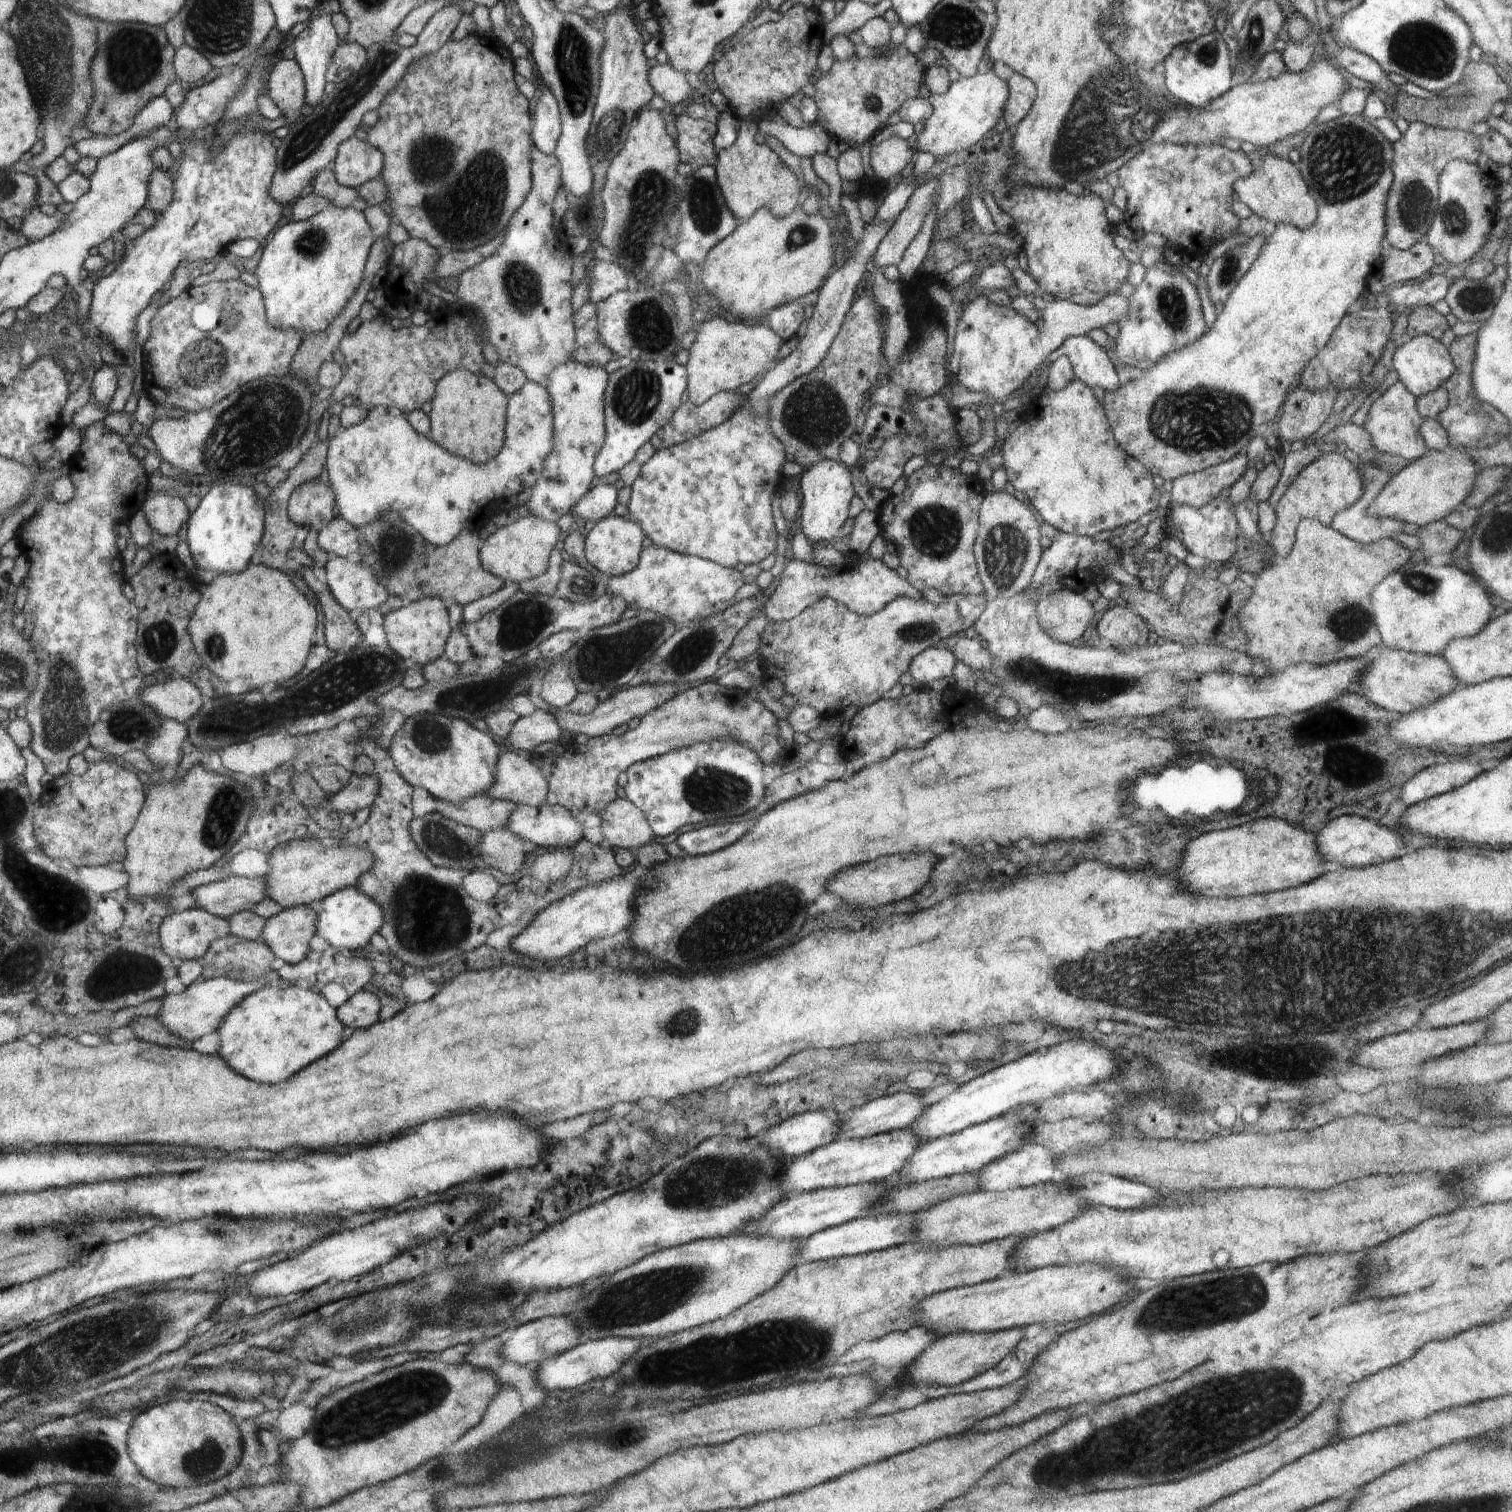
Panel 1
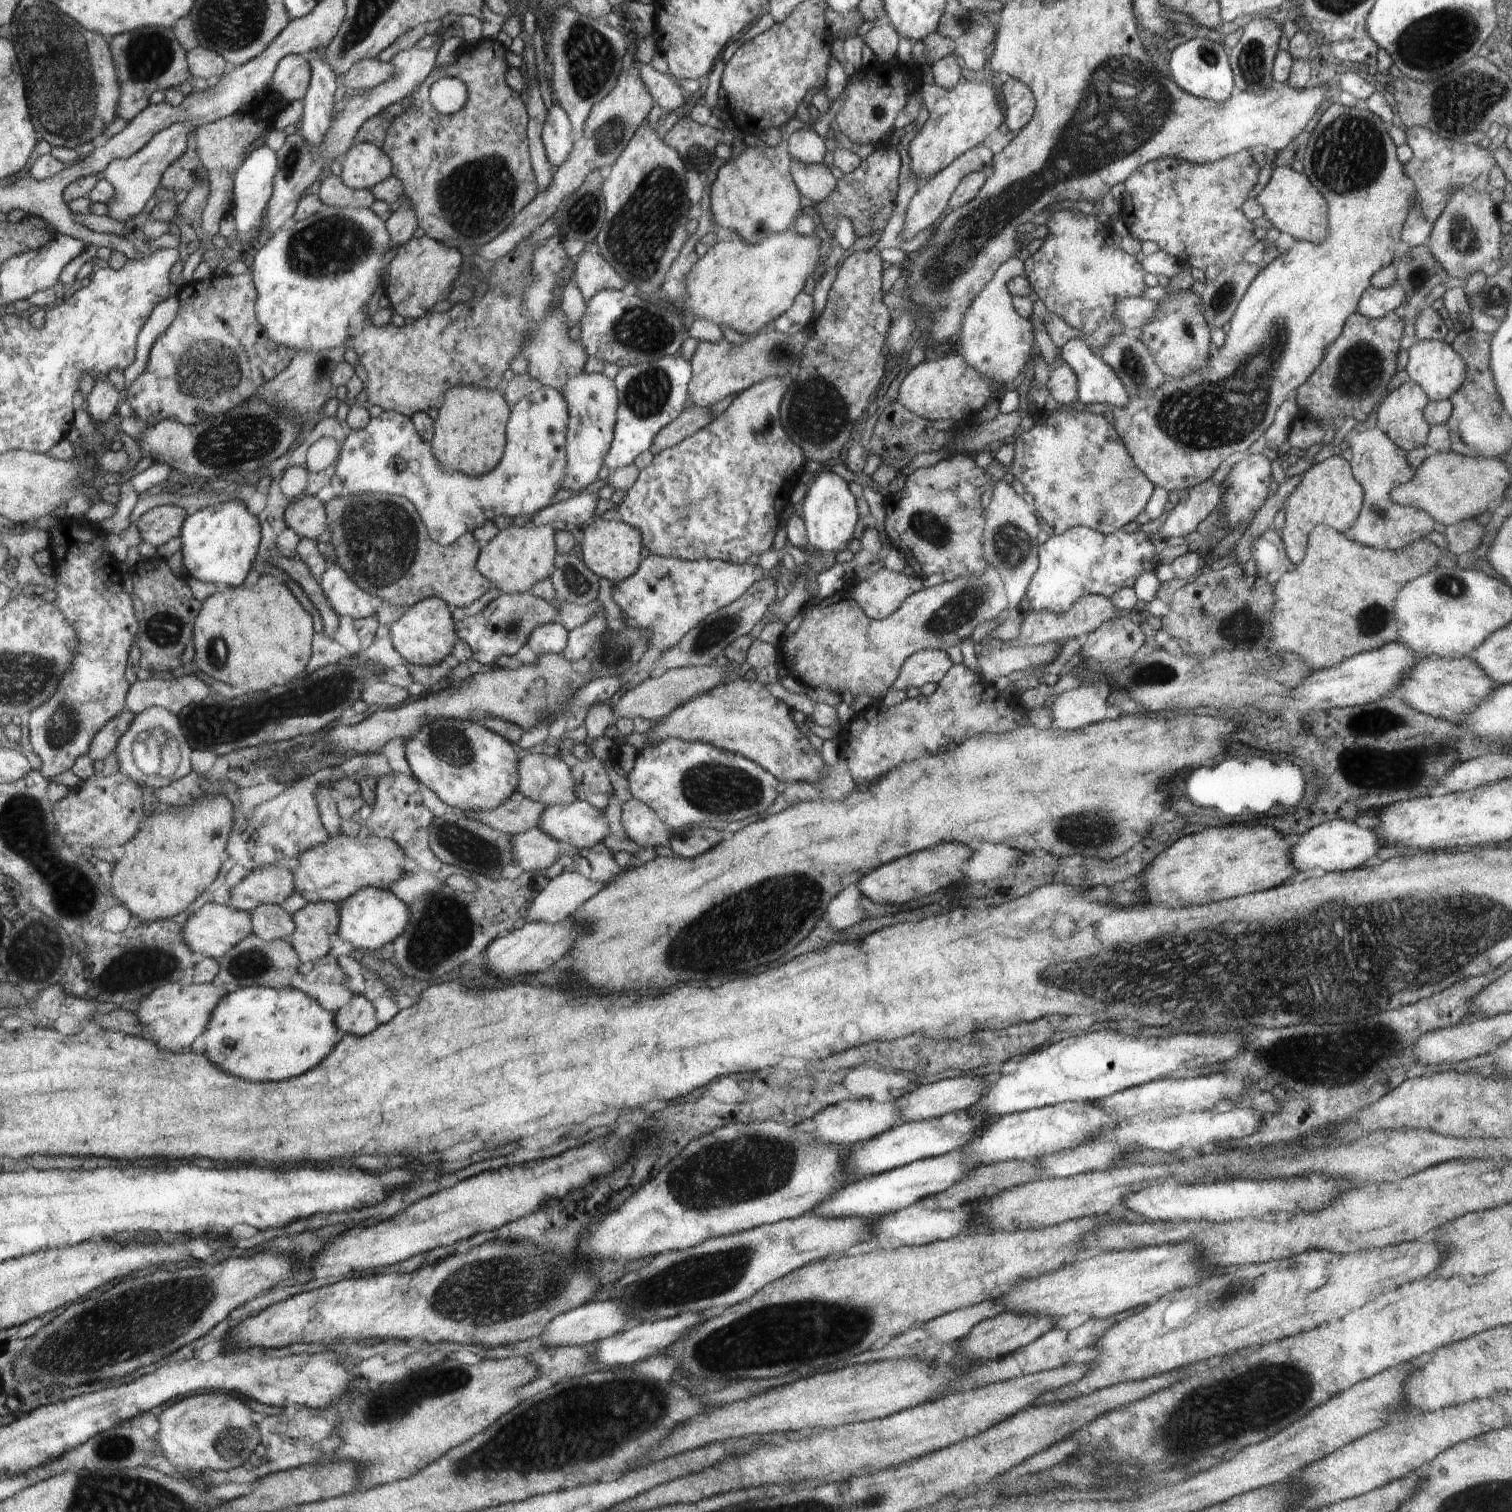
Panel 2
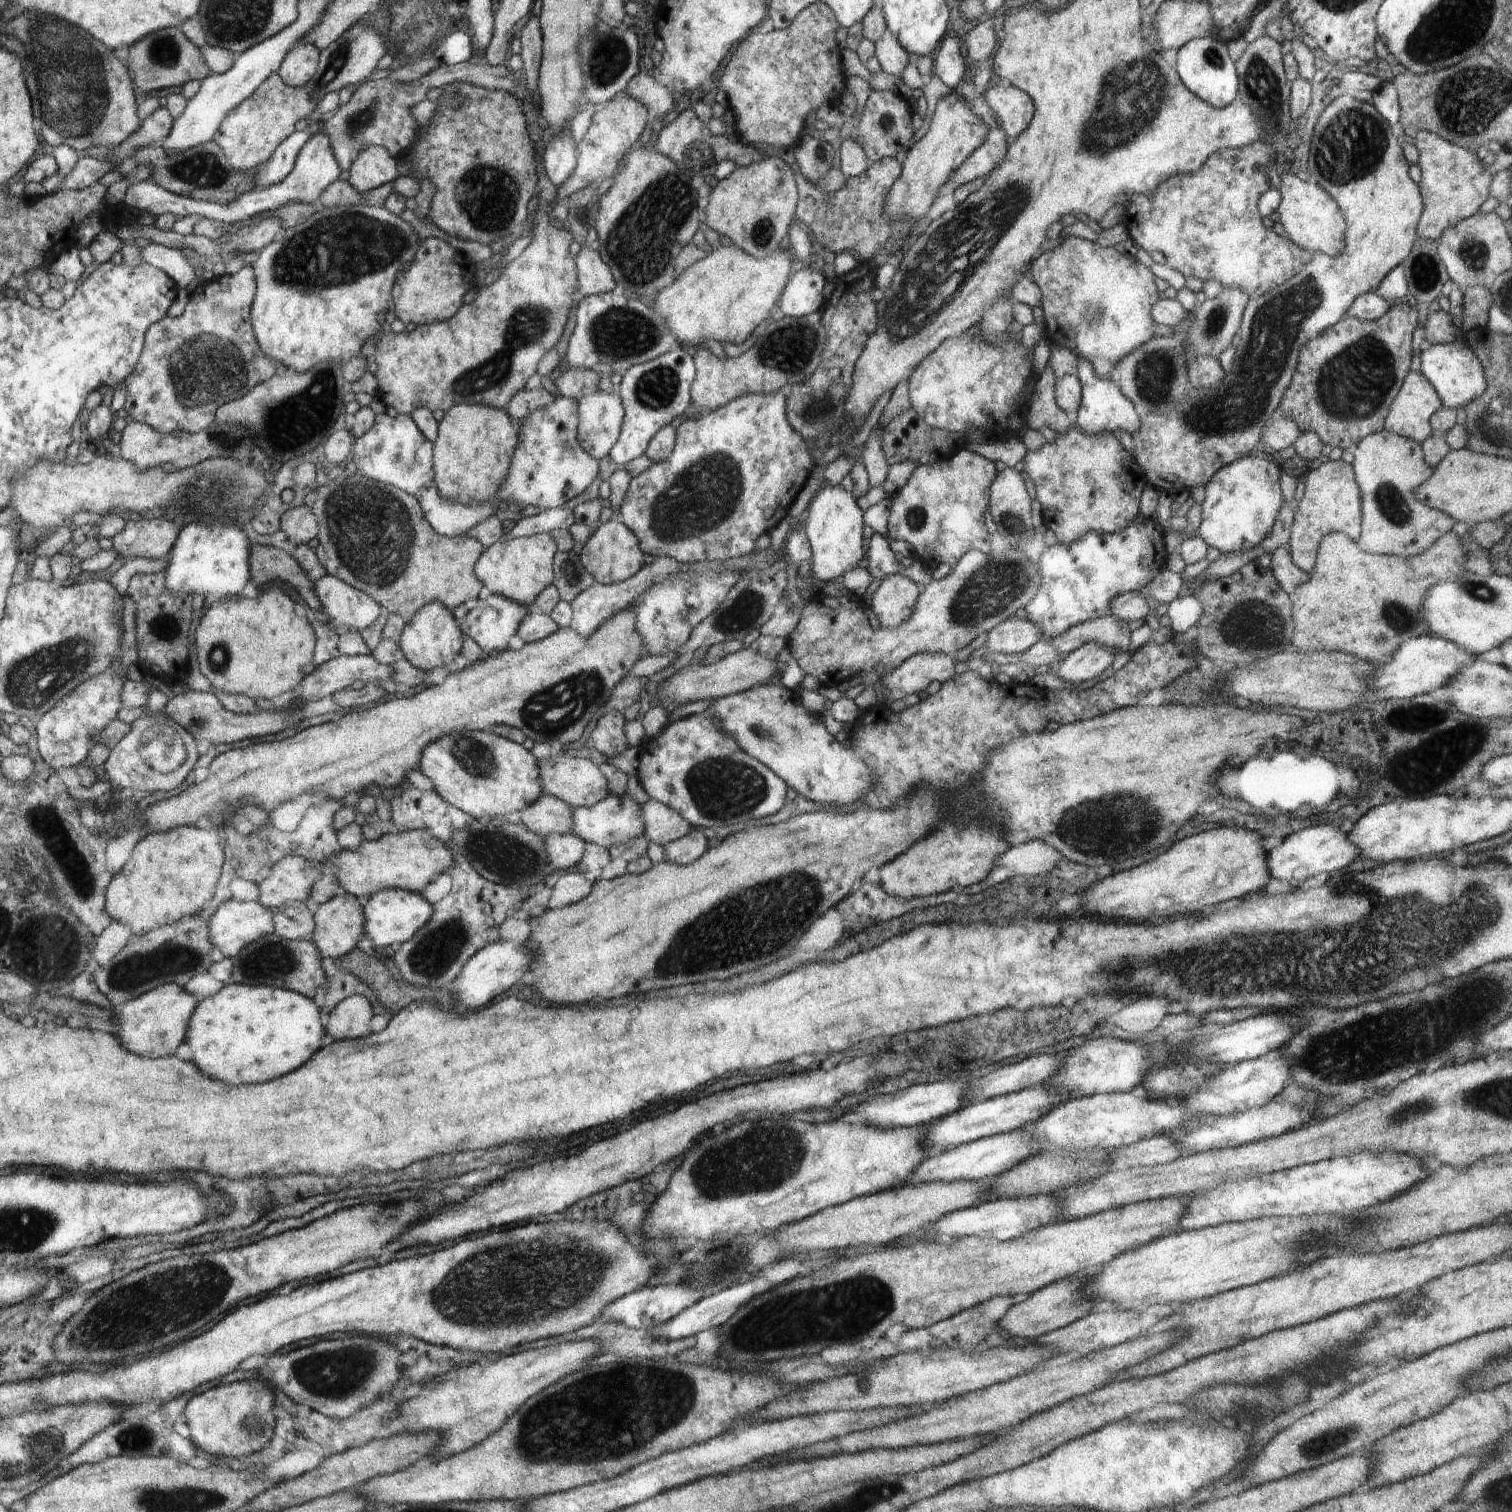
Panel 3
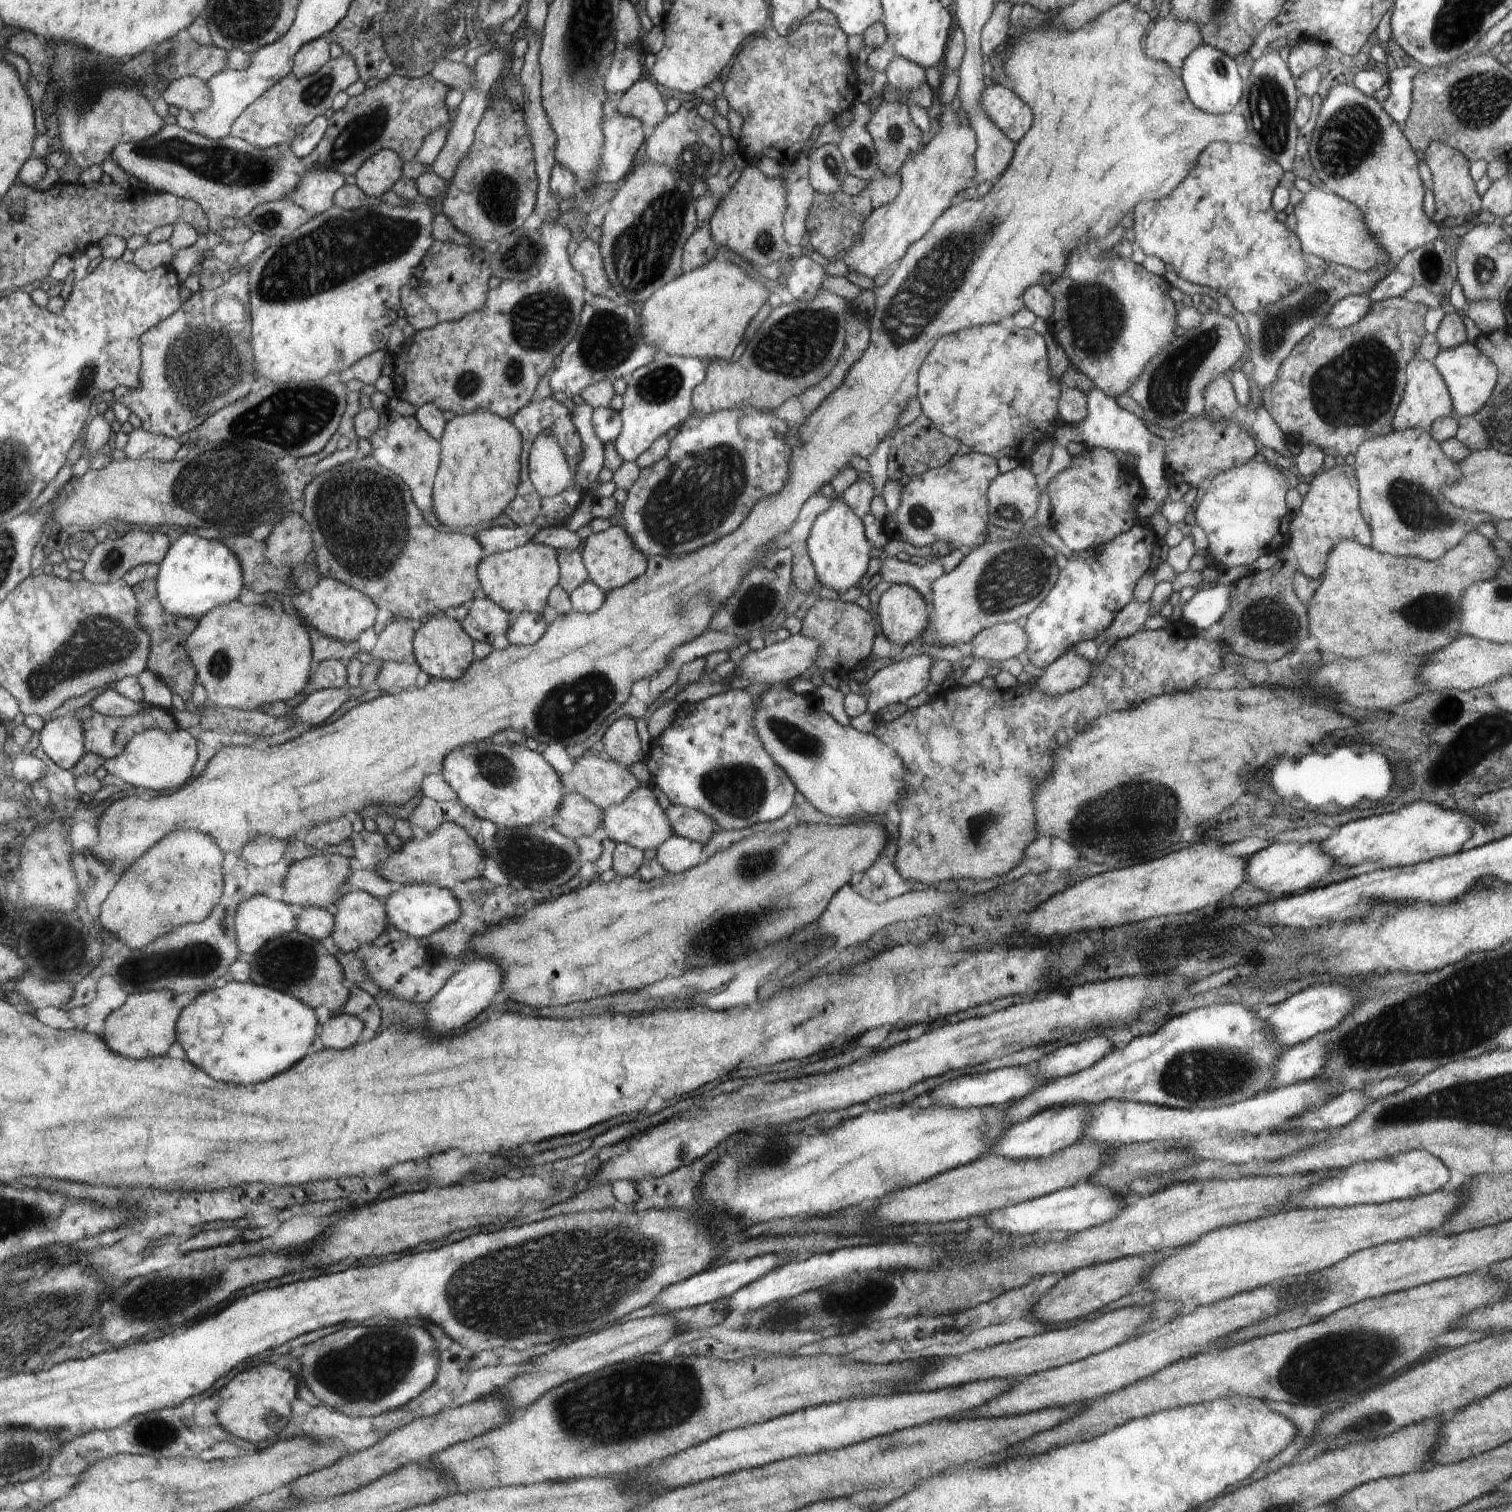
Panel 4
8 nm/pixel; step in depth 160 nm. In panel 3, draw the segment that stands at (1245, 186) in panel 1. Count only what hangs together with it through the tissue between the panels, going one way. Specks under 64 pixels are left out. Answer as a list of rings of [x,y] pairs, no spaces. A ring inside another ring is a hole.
[[[1282,174],[1281,179],[1278,189],[1281,192],[1281,201],[1276,211],[1280,213],[1280,222],[1289,239],[1300,247],[1305,246],[1309,253],[1324,253],[1332,258],[1342,256],[1347,224],[1336,200],[1312,180],[1303,182],[1292,174]]]

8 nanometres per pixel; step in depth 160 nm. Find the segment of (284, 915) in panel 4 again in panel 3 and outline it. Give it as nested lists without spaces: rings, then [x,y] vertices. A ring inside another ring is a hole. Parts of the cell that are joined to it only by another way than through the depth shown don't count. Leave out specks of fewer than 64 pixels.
[[[232,899],[224,903],[217,909],[209,923],[212,944],[229,959],[234,958],[255,940],[275,932],[275,914],[271,910],[258,901],[245,902]]]

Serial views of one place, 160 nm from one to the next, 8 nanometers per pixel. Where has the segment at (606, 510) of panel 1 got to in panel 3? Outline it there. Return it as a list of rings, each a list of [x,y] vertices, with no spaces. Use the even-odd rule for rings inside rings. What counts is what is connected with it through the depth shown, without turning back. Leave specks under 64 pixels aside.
[[[558,507],[520,519],[506,536],[510,538],[529,537],[549,533],[556,529],[568,529],[574,523],[573,511]]]

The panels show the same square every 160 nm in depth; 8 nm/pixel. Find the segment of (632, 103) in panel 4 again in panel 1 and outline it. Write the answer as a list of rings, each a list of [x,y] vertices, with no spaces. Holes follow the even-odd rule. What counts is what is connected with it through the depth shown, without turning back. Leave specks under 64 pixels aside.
[[[670,63],[653,66],[650,79],[656,94],[671,106],[682,102],[692,90],[686,82],[686,74],[678,72]]]

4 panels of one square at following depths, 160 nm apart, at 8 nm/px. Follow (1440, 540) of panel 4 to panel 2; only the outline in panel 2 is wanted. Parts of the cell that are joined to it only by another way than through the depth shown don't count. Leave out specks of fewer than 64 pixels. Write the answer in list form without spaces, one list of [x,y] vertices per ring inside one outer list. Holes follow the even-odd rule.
[[[1353,425],[1348,427],[1349,433],[1345,436],[1345,441],[1352,448],[1350,464],[1354,478],[1363,488],[1363,505],[1354,526],[1344,534],[1354,542],[1391,551],[1399,551],[1424,539],[1427,534],[1434,531],[1437,522],[1427,512],[1402,506],[1391,499],[1391,490],[1395,486],[1406,484],[1415,475],[1415,469],[1408,464],[1407,451],[1398,448],[1378,427],[1362,432],[1357,432]]]

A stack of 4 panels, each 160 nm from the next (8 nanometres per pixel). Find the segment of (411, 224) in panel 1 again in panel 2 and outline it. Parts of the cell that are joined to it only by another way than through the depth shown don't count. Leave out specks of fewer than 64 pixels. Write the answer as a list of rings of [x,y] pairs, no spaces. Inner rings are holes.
[[[480,38],[468,44],[451,65],[432,69],[423,83],[410,94],[411,107],[392,120],[385,143],[380,146],[391,157],[392,176],[400,179],[405,190],[404,198],[408,198],[415,210],[419,233],[452,248],[477,248],[490,243],[511,226],[519,212],[536,196],[537,180],[534,180],[535,171],[527,136],[529,114],[526,114],[521,94],[516,94],[506,86],[506,70],[506,47],[497,39]],[[442,77],[458,78],[468,89],[468,100],[456,114],[443,115],[430,102],[431,84]]]

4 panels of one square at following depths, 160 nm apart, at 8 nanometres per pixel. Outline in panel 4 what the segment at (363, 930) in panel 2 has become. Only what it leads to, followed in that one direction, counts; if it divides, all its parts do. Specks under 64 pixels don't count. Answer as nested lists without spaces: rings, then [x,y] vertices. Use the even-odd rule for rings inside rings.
[[[412,883],[392,893],[385,902],[388,918],[396,930],[403,930],[410,937],[422,938],[434,935],[444,927],[461,918],[461,904],[458,896],[450,889],[431,884]]]

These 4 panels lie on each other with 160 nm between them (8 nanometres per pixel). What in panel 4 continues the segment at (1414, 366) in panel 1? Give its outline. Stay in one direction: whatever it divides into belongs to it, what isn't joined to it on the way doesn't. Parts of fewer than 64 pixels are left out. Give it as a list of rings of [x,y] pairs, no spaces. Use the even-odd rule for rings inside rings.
[[[1462,343],[1451,349],[1444,349],[1432,362],[1446,381],[1453,400],[1454,412],[1458,416],[1475,415],[1487,403],[1497,383],[1497,366],[1474,343]]]

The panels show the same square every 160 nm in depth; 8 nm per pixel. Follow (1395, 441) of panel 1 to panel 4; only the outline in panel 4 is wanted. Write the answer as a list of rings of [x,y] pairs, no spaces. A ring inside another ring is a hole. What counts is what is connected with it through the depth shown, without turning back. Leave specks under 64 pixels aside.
[[[1418,355],[1408,363],[1405,373],[1407,374],[1407,383],[1403,390],[1402,400],[1393,418],[1394,430],[1414,427],[1428,431],[1431,424],[1440,417],[1452,416],[1456,420],[1460,418],[1454,412],[1453,400],[1446,381],[1432,361],[1427,361]]]

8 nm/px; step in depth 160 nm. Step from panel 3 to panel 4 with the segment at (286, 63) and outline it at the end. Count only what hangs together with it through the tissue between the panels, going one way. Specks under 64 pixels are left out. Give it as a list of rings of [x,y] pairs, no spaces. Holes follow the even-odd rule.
[[[324,37],[307,43],[295,55],[295,64],[291,73],[294,73],[298,78],[314,74],[332,59],[330,48],[331,46]]]

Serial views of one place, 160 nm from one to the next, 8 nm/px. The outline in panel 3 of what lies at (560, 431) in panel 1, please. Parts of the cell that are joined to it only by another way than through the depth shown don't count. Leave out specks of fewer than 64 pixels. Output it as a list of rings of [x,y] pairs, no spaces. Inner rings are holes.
[[[601,390],[577,401],[580,416],[577,439],[585,451],[600,461],[618,442],[626,410],[617,393]]]

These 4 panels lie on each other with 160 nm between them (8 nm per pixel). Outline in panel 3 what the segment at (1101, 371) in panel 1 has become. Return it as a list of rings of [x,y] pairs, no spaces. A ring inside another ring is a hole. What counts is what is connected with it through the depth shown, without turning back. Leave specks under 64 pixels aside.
[[[1080,359],[1076,376],[1081,384],[1081,405],[1077,410],[1075,422],[1078,430],[1085,435],[1104,435],[1113,432],[1128,432],[1133,435],[1139,431],[1140,412],[1135,409],[1131,400],[1113,383],[1112,380],[1102,380],[1096,376],[1092,365],[1085,359]]]

